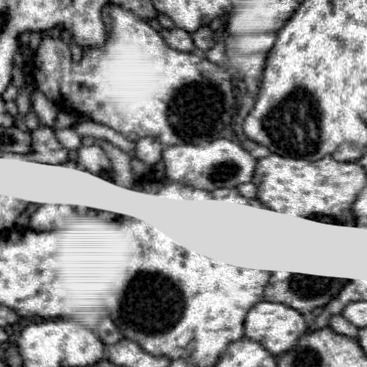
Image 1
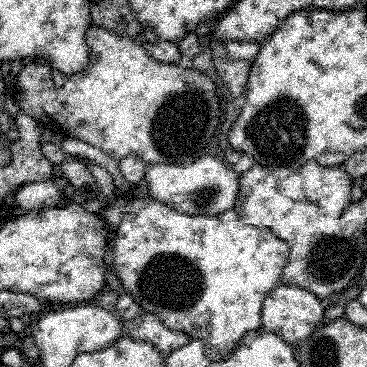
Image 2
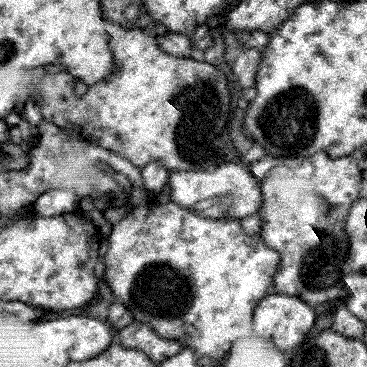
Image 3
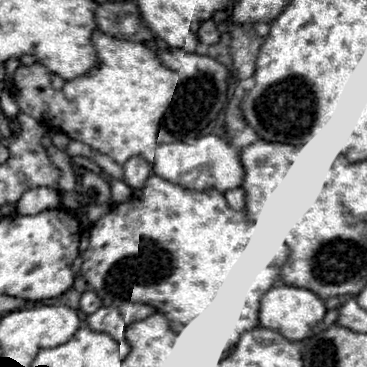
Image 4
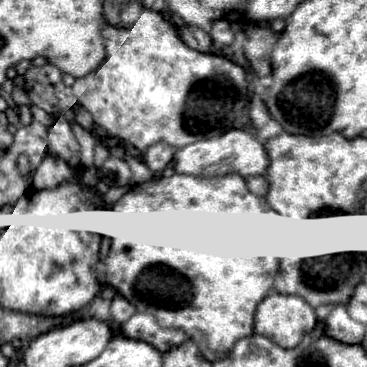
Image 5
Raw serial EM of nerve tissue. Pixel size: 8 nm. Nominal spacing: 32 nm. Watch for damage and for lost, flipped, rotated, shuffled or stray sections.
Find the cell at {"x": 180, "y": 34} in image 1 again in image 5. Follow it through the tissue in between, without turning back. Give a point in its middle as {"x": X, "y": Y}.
{"x": 194, "y": 38}

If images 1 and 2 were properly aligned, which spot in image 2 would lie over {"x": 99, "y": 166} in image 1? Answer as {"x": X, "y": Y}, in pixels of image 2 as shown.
{"x": 82, "y": 181}

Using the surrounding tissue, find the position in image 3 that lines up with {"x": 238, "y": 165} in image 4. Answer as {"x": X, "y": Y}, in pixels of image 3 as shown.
{"x": 258, "y": 193}

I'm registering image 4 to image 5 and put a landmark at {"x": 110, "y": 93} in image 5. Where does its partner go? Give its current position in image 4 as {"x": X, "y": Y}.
{"x": 88, "y": 113}

